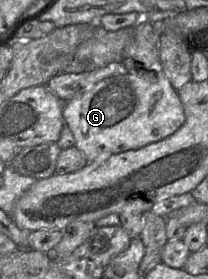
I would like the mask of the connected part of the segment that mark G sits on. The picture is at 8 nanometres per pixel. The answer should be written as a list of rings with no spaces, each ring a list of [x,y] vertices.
[[[144,68],[105,78],[80,97],[64,102],[63,117],[74,135],[75,146],[88,162],[163,140],[186,121],[179,93],[164,71]]]

